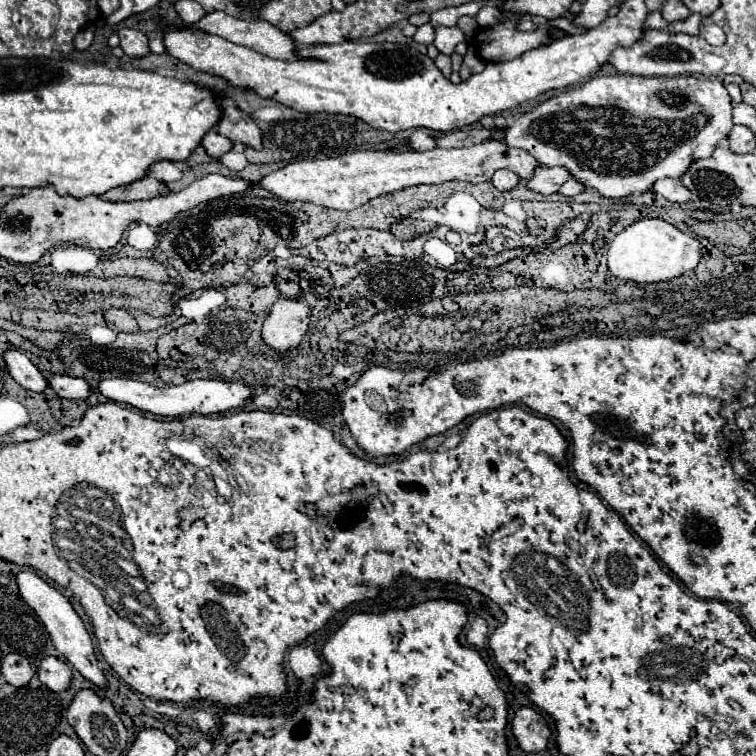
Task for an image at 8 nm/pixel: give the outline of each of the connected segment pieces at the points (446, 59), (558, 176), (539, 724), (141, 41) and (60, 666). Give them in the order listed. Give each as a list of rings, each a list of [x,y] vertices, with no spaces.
[[[439,53],[436,59],[434,60],[437,68],[442,72],[442,74],[449,78],[452,74],[452,62],[450,56]]]
[[[537,168],[531,176],[531,180],[527,180],[527,188],[539,194],[553,194],[561,188],[561,184],[569,178],[569,172],[565,168]]]
[[[529,706],[519,708],[511,722],[511,732],[523,752],[539,752],[545,750],[551,730],[547,722]]]
[[[121,28],[117,32],[119,40],[121,40],[121,48],[127,56],[131,58],[139,58],[139,56],[145,56],[149,54],[149,46],[147,46],[147,36],[139,30],[133,30],[133,28]]]
[[[45,658],[37,670],[39,680],[53,692],[63,692],[69,688],[71,682],[71,668],[67,666],[67,662],[59,660],[59,658]]]

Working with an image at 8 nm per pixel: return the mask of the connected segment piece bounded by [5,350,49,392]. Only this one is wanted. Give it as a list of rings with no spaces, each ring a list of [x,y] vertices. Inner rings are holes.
[[[19,350],[5,352],[5,364],[7,364],[11,376],[15,378],[15,382],[21,384],[23,388],[27,388],[31,392],[45,392],[49,388],[45,374],[39,368],[35,368],[23,352],[19,352]]]

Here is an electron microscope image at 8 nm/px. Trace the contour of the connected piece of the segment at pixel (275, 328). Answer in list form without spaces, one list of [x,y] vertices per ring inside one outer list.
[[[279,298],[267,314],[261,330],[263,344],[273,350],[297,348],[309,324],[309,308],[303,300]]]

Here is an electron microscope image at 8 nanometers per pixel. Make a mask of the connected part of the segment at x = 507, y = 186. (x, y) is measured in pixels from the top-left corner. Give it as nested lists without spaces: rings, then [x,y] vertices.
[[[499,170],[499,172],[493,174],[491,182],[499,192],[507,192],[507,190],[513,190],[519,184],[519,176],[511,170]]]

